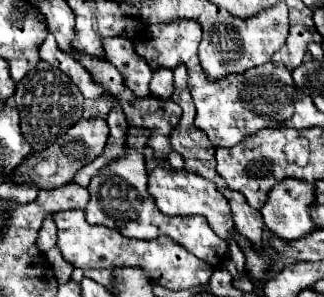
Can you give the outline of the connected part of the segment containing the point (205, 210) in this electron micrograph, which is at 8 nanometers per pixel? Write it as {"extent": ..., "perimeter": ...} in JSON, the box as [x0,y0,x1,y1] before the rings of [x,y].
{"extent":[147,166,233,240],"perimeter":[[[157,166],[149,172],[147,190],[153,196],[157,208],[167,216],[191,216],[191,214],[205,216],[209,226],[215,230],[215,234],[225,240],[227,240],[229,230],[233,230],[233,218],[231,218],[231,210],[227,206],[227,198],[217,192],[213,182],[209,182],[197,174],[181,172],[181,170],[165,170],[165,168]]]}

